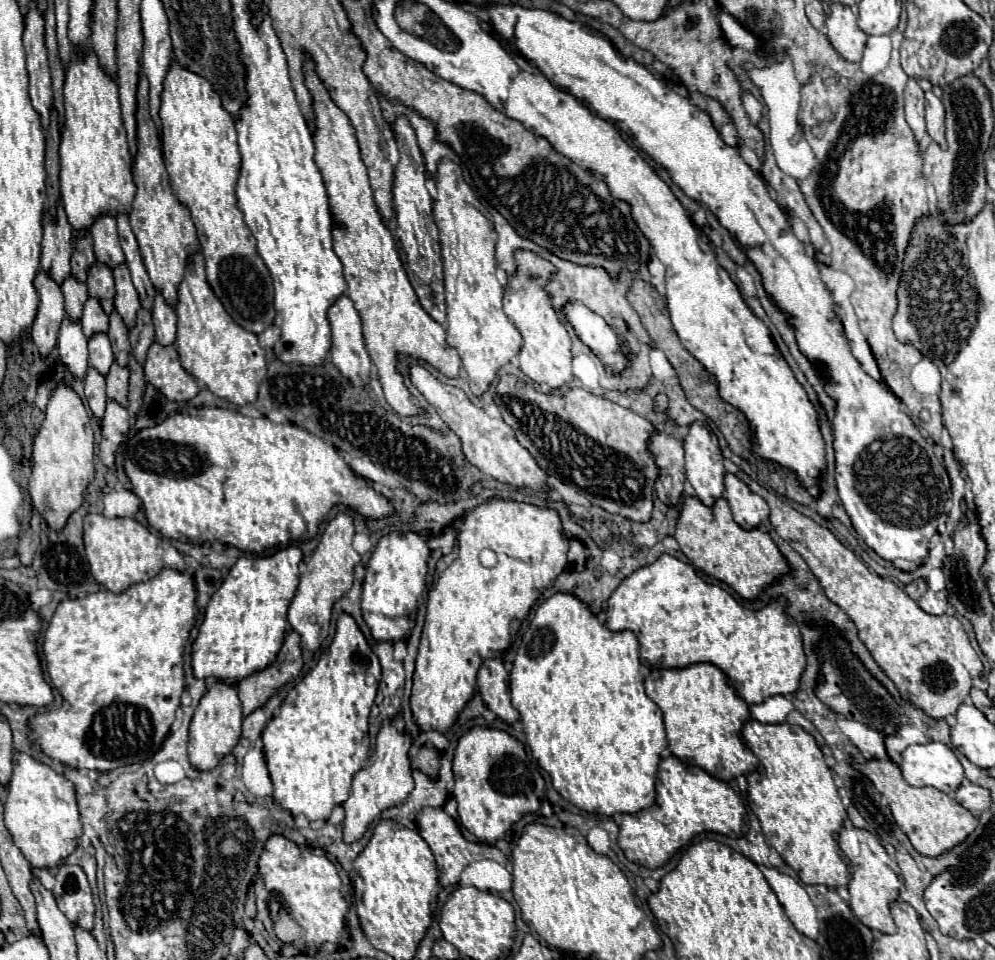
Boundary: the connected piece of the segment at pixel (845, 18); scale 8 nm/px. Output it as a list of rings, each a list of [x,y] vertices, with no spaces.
[[[831,4],[825,20],[825,34],[831,46],[849,62],[859,62],[865,50],[867,34],[857,26],[857,16],[849,6]]]

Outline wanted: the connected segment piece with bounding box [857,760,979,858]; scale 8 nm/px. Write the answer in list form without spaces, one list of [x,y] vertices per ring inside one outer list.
[[[873,760],[873,762],[867,762],[857,768],[861,772],[865,772],[865,776],[869,776],[869,780],[873,780],[875,788],[883,796],[889,798],[889,808],[893,812],[897,826],[907,834],[913,848],[921,856],[937,858],[937,856],[949,852],[951,848],[961,844],[969,834],[973,834],[979,826],[979,818],[973,812],[969,812],[967,808],[961,808],[961,804],[957,804],[949,794],[943,794],[941,790],[929,788],[929,786],[927,788],[909,786],[905,782],[905,778],[901,776],[901,770],[895,762]]]

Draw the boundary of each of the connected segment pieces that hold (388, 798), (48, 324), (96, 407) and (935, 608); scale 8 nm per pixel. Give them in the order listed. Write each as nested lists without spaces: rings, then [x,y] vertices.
[[[385,718],[381,730],[377,734],[375,744],[375,760],[365,770],[359,770],[353,778],[351,794],[345,800],[345,820],[343,820],[343,840],[355,842],[365,834],[365,828],[387,808],[403,804],[409,792],[413,790],[413,776],[411,776],[411,736],[407,732],[397,730],[393,718]]]
[[[39,270],[33,284],[39,294],[39,310],[31,326],[31,338],[39,352],[47,356],[57,344],[57,330],[65,318],[65,300],[61,286],[51,278],[49,272]]]
[[[95,368],[87,370],[87,376],[85,376],[85,398],[89,402],[91,412],[97,416],[97,420],[101,420],[101,416],[105,412],[107,394],[105,394],[105,378]]]
[[[927,590],[921,600],[917,602],[927,614],[945,614],[947,610],[947,598],[945,598],[945,592],[933,592],[933,590]]]

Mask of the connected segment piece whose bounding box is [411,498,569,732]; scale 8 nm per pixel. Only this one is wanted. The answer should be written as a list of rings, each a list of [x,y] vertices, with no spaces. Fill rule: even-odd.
[[[491,498],[465,514],[457,542],[435,568],[435,584],[429,590],[425,628],[413,674],[411,710],[421,730],[447,732],[459,710],[475,692],[475,676],[485,658],[495,658],[509,648],[523,618],[545,588],[565,570],[569,538],[563,534],[557,510],[539,508],[527,502]]]

